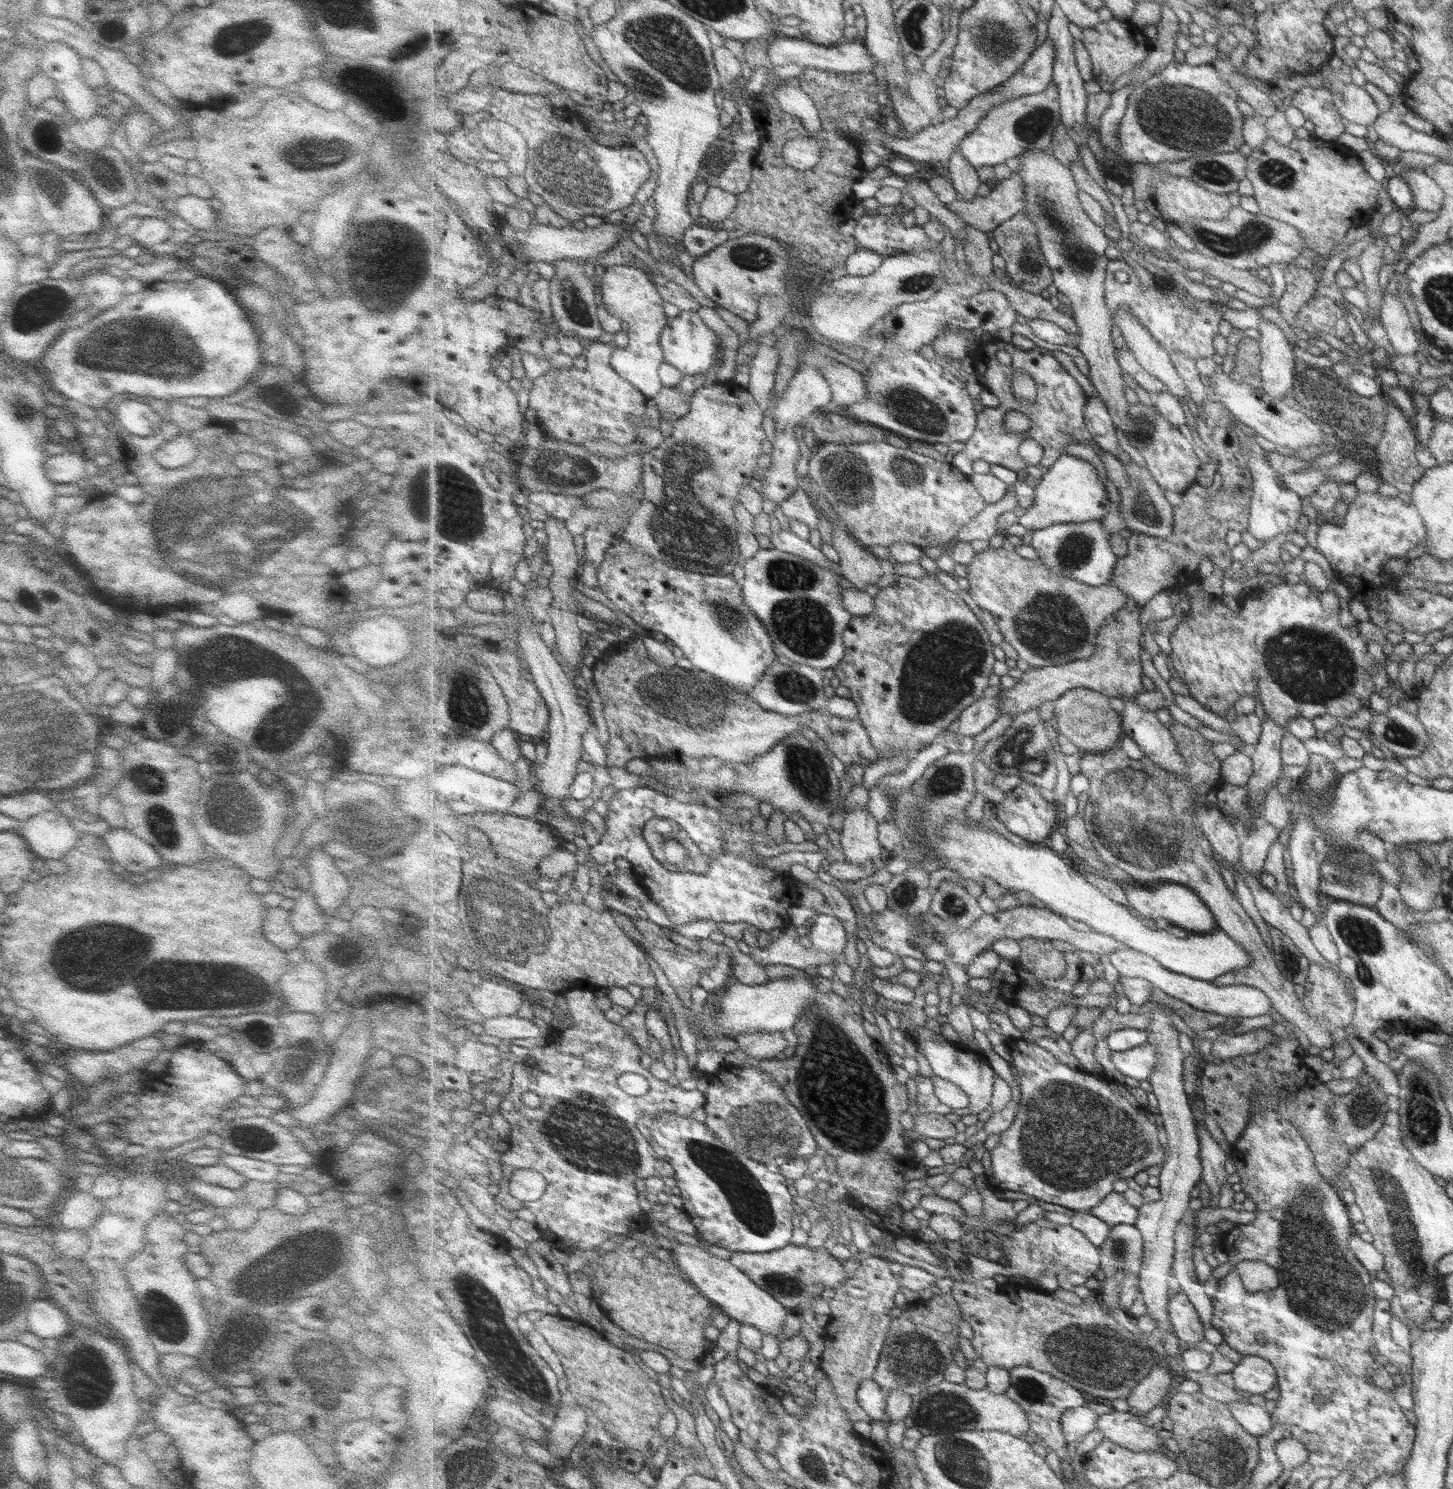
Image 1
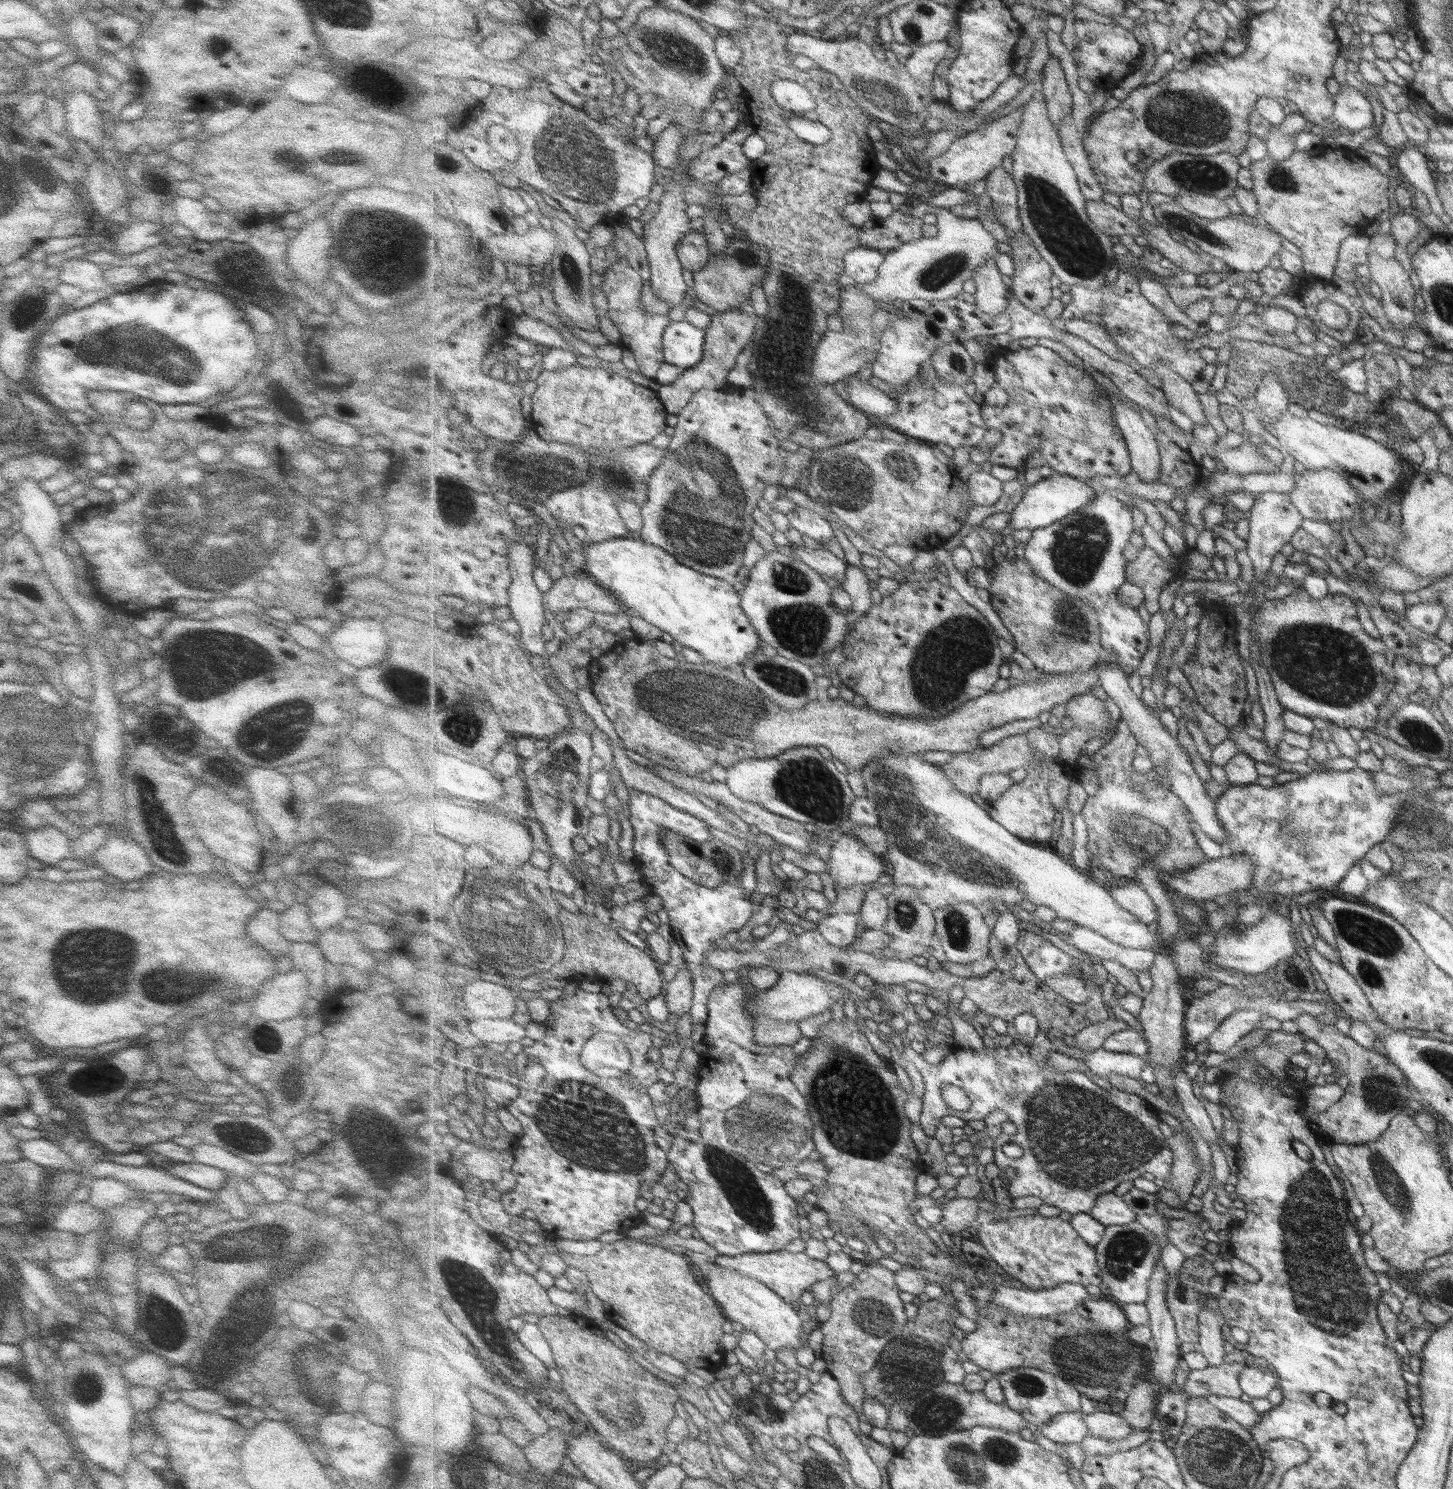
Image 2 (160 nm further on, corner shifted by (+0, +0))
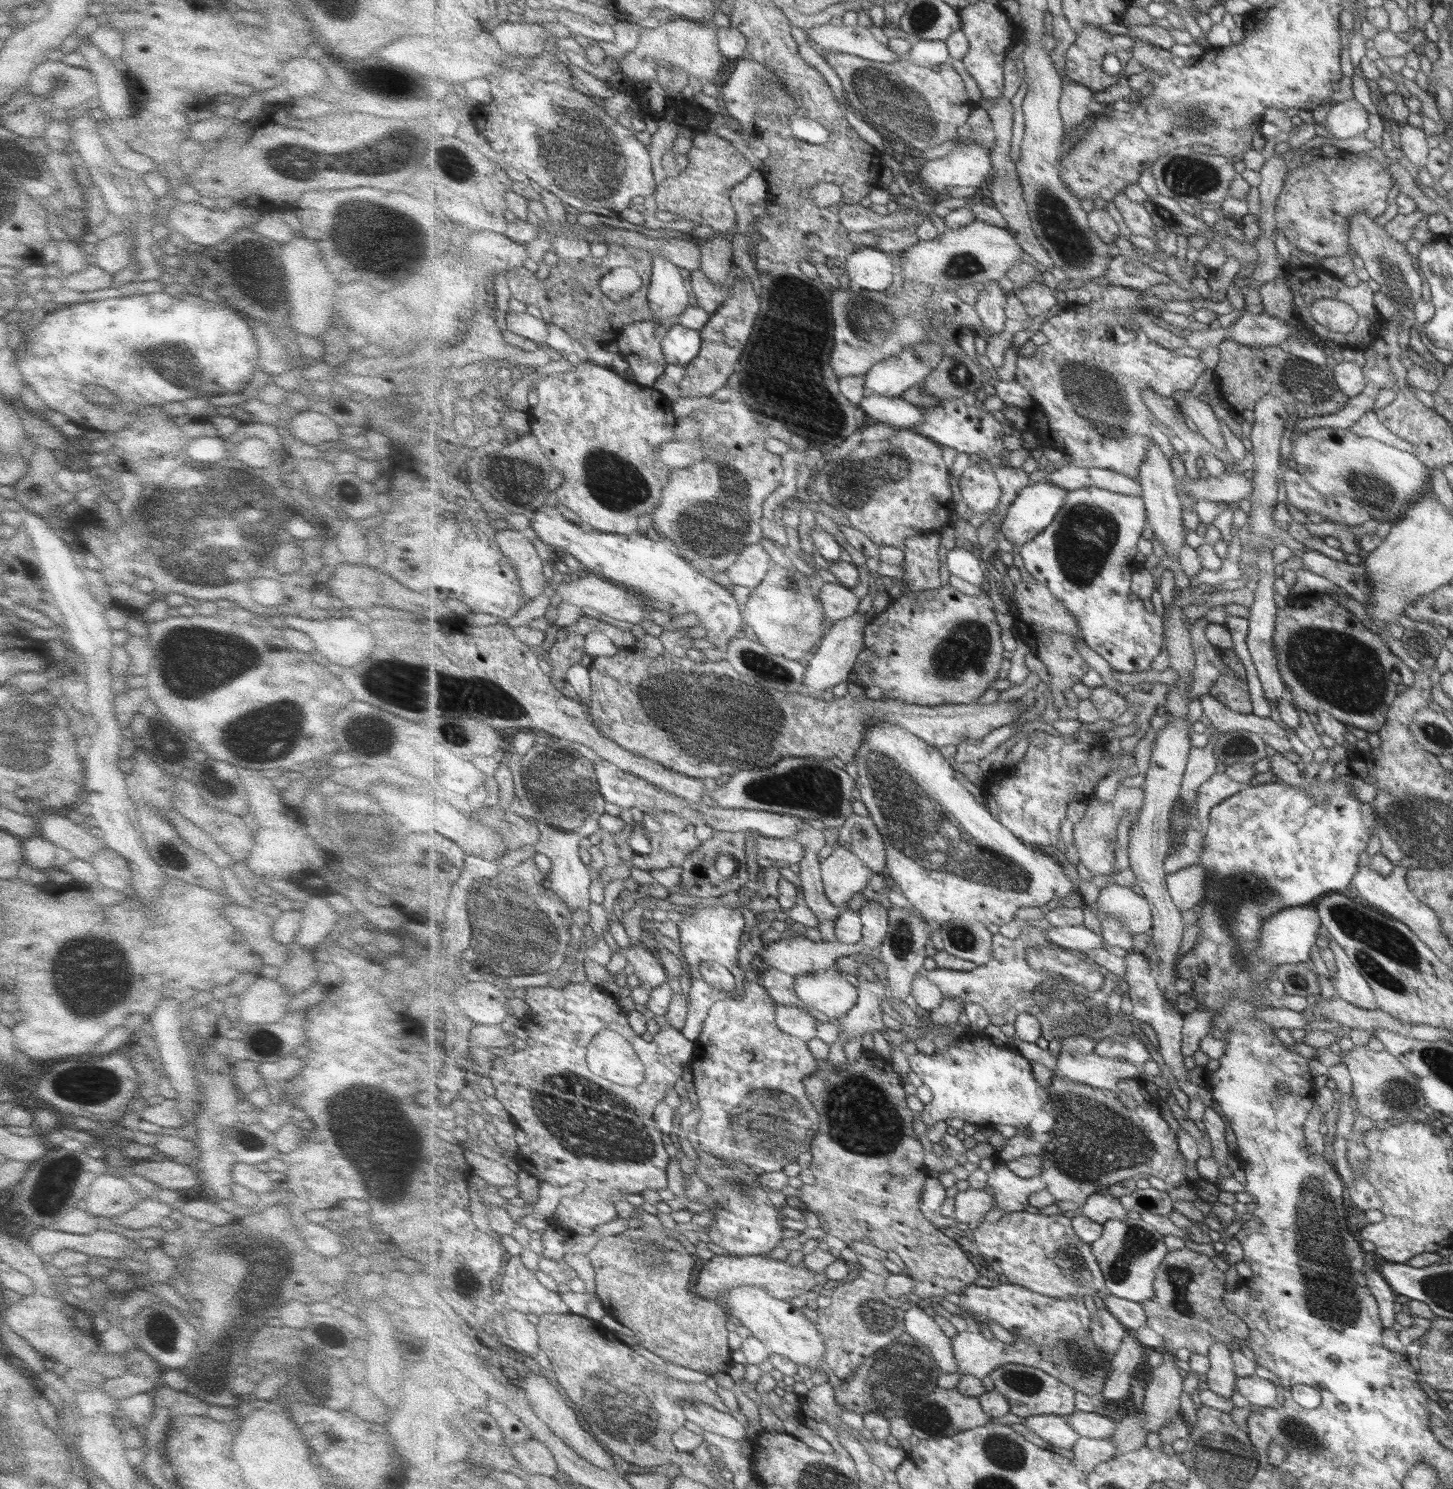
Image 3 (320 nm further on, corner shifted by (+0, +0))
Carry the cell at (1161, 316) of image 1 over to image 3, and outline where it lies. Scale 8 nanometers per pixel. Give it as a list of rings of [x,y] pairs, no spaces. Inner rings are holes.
[[[1096,281],[1084,282],[1080,286],[1090,292],[1091,302],[1085,305],[1066,304],[1059,314],[1041,326],[1040,331],[1047,337],[1048,342],[1037,345],[1037,350],[1031,357],[1016,357],[1016,379],[1027,388],[1041,408],[1041,414],[1032,417],[1030,431],[1034,433],[1041,447],[1055,448],[1069,455],[1071,458],[1068,464],[1071,466],[1105,468],[1140,483],[1139,469],[1147,458],[1148,446],[1154,442],[1149,428],[1156,426],[1163,434],[1171,438],[1176,436],[1174,430],[1161,422],[1145,404],[1142,392],[1145,388],[1153,388],[1165,398],[1169,398],[1177,390],[1194,391],[1206,366],[1200,358],[1175,354],[1173,348],[1163,348],[1145,336],[1145,332],[1141,331],[1141,327],[1129,315],[1144,311],[1144,298],[1138,293],[1139,290],[1111,284],[1099,285]],[[1117,326],[1131,329],[1135,332],[1135,337],[1127,343],[1115,343],[1110,334],[1111,329]]]

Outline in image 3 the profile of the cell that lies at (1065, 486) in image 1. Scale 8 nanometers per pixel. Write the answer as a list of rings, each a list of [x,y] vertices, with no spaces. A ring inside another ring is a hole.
[[[1048,480],[1046,482],[1031,483],[1027,488],[1021,490],[1013,504],[1008,508],[1000,524],[1000,532],[1013,546],[1021,548],[1025,543],[1037,538],[1056,520],[1068,492],[1069,490],[1065,490]]]

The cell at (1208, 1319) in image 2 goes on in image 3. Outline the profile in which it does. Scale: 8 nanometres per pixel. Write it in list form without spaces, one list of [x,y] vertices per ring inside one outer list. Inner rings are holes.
[[[1218,1342],[1213,1345],[1208,1354],[1210,1371],[1205,1374],[1205,1381],[1208,1382],[1209,1388],[1228,1400],[1231,1400],[1235,1394],[1238,1379],[1234,1371],[1232,1353],[1232,1349],[1227,1344]]]

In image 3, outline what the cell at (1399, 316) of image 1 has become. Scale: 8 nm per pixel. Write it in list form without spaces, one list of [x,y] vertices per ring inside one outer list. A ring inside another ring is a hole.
[[[1355,214],[1349,220],[1348,248],[1362,261],[1368,277],[1379,285],[1379,291],[1391,301],[1396,310],[1400,306],[1411,310],[1419,302],[1422,276],[1413,269],[1411,258],[1403,243],[1391,240],[1383,227],[1377,226],[1365,214]]]

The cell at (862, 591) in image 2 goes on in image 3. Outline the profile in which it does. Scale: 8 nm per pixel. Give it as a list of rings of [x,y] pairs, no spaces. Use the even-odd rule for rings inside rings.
[[[865,608],[856,612],[853,616],[834,623],[820,642],[817,652],[809,658],[805,687],[811,693],[821,695],[821,692],[835,688],[837,684],[848,683],[849,676],[859,659],[859,654],[864,650],[864,630],[870,619],[865,618]]]

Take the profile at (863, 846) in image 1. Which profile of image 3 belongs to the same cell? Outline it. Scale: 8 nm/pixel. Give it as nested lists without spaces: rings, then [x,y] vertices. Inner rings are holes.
[[[835,845],[833,852],[821,861],[824,891],[835,906],[849,904],[873,876],[872,870],[844,846]]]

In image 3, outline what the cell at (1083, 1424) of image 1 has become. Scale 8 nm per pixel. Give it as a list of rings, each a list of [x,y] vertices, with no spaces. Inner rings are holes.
[[[1059,1414],[1039,1415],[1026,1419],[1029,1431],[1057,1448],[1069,1449],[1075,1446],[1079,1433],[1071,1427],[1069,1419]]]

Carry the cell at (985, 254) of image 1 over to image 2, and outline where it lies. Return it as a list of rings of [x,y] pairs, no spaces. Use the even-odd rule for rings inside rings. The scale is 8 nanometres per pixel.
[[[989,261],[973,274],[976,283],[975,303],[989,315],[999,315],[1008,307],[1011,289],[1003,282],[1003,273],[996,261]]]

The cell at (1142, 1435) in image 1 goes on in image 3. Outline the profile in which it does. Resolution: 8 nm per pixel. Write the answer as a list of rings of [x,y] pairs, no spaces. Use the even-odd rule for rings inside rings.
[[[1076,1410],[1067,1416],[1071,1427],[1079,1433],[1079,1437],[1109,1439],[1115,1434],[1117,1424],[1105,1415]]]

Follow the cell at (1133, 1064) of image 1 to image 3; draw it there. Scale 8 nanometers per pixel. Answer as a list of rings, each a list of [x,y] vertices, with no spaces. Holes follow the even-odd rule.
[[[1063,1050],[1052,1073],[1071,1082],[1113,1090],[1119,1088],[1121,1080],[1139,1080],[1140,1072],[1141,1068],[1126,1060],[1099,1056],[1095,1052]]]

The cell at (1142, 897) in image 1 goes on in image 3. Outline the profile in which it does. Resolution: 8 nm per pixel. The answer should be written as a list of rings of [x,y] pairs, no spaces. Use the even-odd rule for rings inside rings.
[[[1119,885],[1105,886],[1097,897],[1101,915],[1117,918],[1131,935],[1149,934],[1153,915],[1148,900],[1132,888]]]

